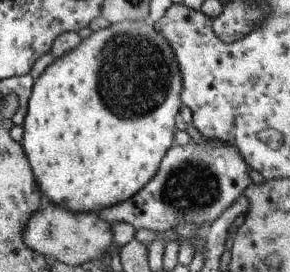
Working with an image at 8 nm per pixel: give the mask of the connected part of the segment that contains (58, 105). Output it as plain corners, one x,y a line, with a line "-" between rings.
116,22
111,26
93,32
91,36
81,41
81,44
67,52
63,57
55,59
53,64
47,66
39,78
34,80
32,94
28,101
27,115
23,122
23,139
21,145
28,154
32,172
36,174
36,182
40,185
42,194
48,202
61,206
72,212
87,213
99,208
111,207
123,203
137,195
148,184
160,169
164,157
174,145
175,120
184,102
182,100
183,74
180,72
179,61
177,61
175,50
161,32
157,32
147,22

